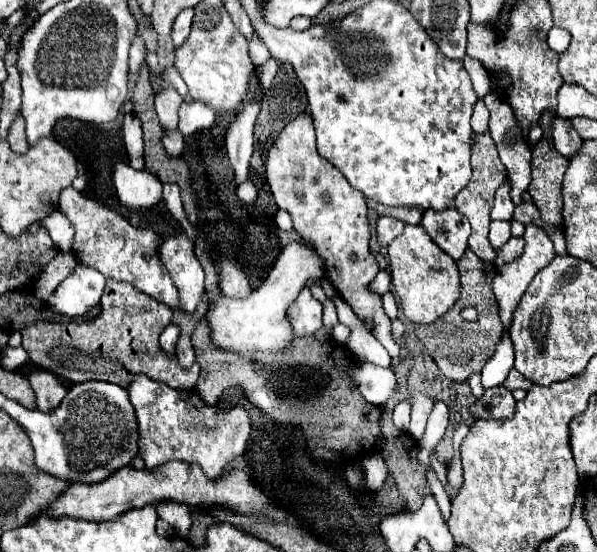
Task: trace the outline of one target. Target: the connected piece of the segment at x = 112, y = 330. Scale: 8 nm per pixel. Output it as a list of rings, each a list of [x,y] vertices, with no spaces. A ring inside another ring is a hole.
[[[107,280],[105,284],[105,292],[101,298],[101,314],[93,320],[87,322],[35,322],[27,328],[21,330],[23,334],[23,348],[29,354],[29,360],[33,364],[37,364],[39,368],[51,370],[53,374],[61,376],[63,380],[77,384],[77,382],[85,382],[85,380],[105,380],[111,384],[117,384],[121,388],[129,386],[129,380],[135,374],[145,374],[151,376],[153,380],[165,382],[171,388],[177,390],[191,390],[197,384],[199,378],[199,364],[193,362],[193,366],[181,368],[179,360],[175,356],[167,356],[163,352],[163,348],[159,346],[159,334],[163,332],[163,328],[167,324],[171,324],[171,316],[173,316],[173,308],[167,304],[157,302],[155,298],[139,292],[137,288],[133,288],[127,282],[119,282],[119,280]]]

